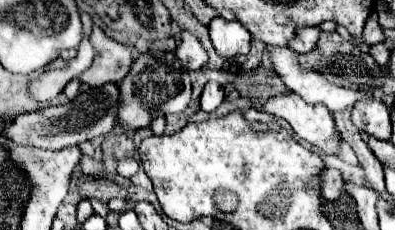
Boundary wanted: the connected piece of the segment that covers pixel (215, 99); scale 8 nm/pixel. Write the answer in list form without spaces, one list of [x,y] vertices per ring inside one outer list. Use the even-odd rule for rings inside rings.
[[[209,82],[205,88],[203,88],[203,94],[201,94],[201,110],[203,112],[213,112],[217,110],[217,106],[225,100],[225,92],[223,92],[223,86],[217,84],[217,82]]]

